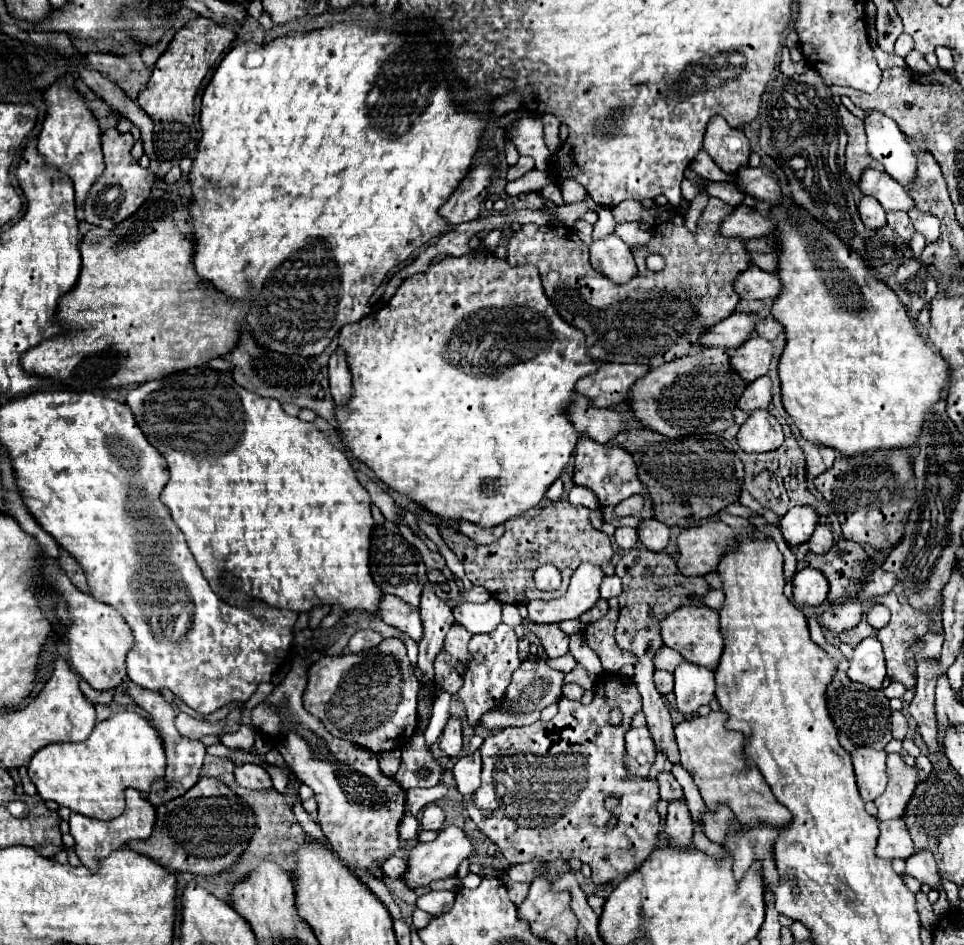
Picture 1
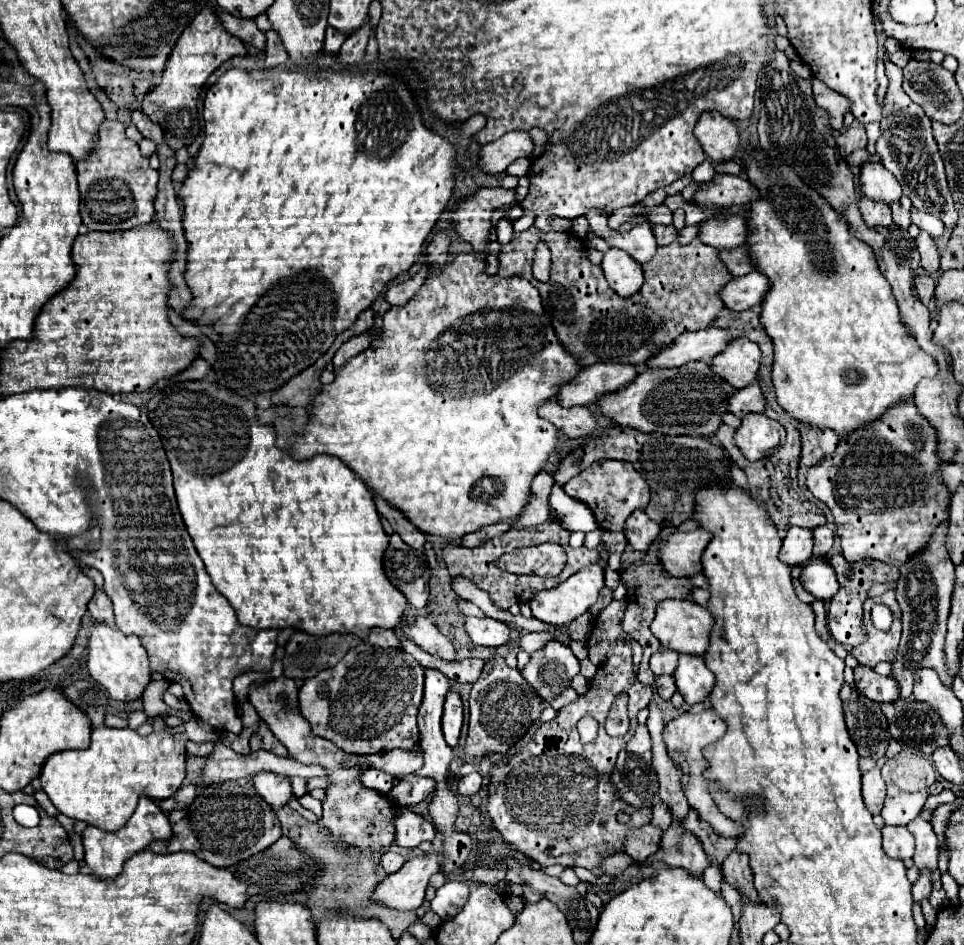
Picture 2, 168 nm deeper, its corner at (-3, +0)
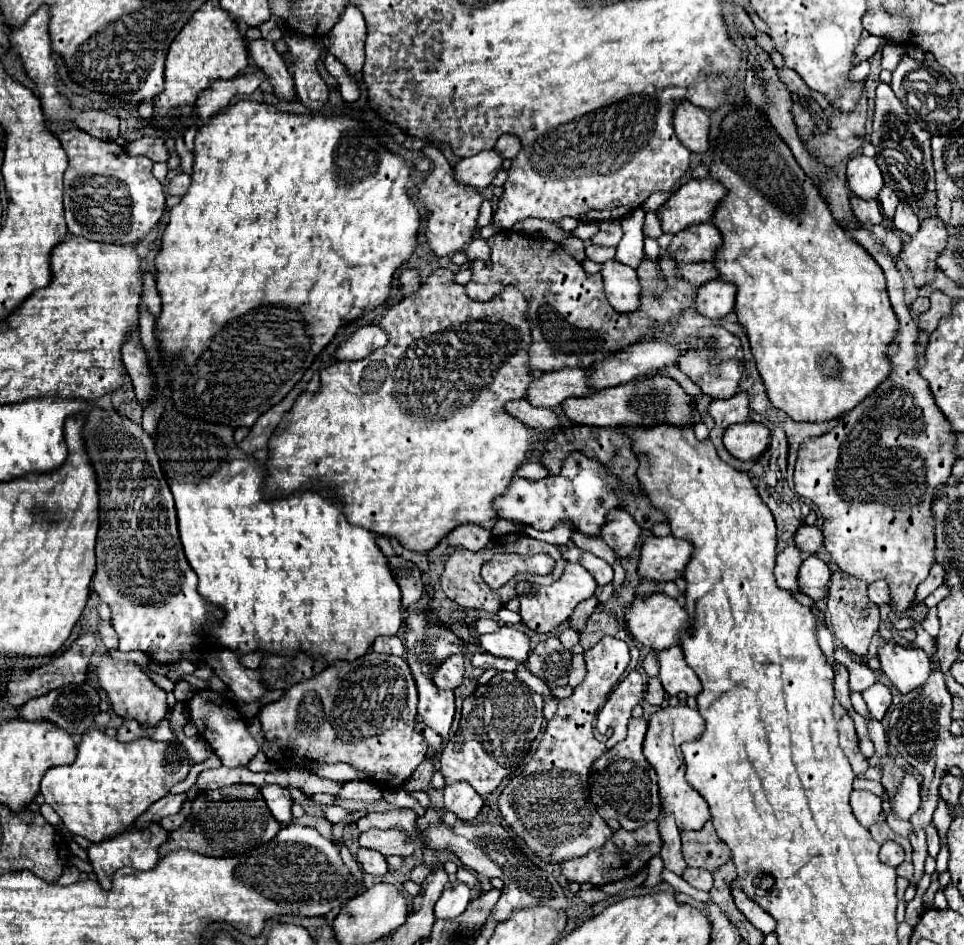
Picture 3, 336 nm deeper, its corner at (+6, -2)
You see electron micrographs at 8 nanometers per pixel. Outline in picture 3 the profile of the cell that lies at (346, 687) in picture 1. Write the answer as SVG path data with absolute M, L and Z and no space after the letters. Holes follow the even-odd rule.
M366 652L362 658L354 660L354 662L340 662L336 660L334 664L326 666L316 678L310 678L310 680L304 680L296 686L292 686L278 702L272 702L268 706L264 706L264 710L260 710L258 714L258 720L262 724L262 730L264 730L264 754L268 760L274 760L280 768L292 768L292 766L302 766L306 764L308 760L318 760L318 762L348 762L348 764L354 764L356 768L362 768L370 774L374 774L374 780L378 782L378 788L380 790L390 790L390 788L398 788L414 770L416 766L424 760L426 756L426 742L424 738L420 738L420 734L416 734L412 730L412 722L416 720L416 704L418 704L418 692L416 692L416 682L412 678L412 672L410 672L410 666L404 658L398 658L398 656L388 656L388 654L378 654L378 652Z

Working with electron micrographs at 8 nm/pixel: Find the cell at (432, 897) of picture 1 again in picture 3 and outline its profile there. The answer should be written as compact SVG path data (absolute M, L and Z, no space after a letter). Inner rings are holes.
M458 882L456 886L444 888L442 896L434 906L434 914L436 918L442 918L442 920L454 920L466 910L468 902L470 902L470 888Z

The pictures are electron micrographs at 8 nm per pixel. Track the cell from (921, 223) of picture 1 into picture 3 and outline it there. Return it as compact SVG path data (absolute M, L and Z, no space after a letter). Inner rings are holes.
M898 204L896 208L896 216L894 216L894 226L908 232L908 234L916 234L916 230L920 228L920 220L918 216L912 212L910 206L906 204Z

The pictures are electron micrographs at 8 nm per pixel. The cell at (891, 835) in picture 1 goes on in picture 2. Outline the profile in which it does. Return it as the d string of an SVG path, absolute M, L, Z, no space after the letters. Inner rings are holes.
M885 826L883 828L883 850L891 856L891 858L911 858L915 844L913 844L913 836L905 826Z

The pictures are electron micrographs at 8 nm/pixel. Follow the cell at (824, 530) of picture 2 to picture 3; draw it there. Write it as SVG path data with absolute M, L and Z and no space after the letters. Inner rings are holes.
M802 524L798 528L798 532L794 534L794 542L804 554L816 554L818 548L824 544L824 536L822 536L822 530L818 526Z

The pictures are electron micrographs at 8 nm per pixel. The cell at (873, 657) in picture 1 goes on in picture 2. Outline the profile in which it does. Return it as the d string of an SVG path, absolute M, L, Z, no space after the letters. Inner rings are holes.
M857 666L855 684L857 684L857 690L873 702L895 702L899 698L899 686L895 678L881 676L873 668Z

